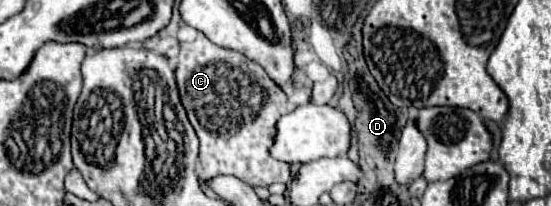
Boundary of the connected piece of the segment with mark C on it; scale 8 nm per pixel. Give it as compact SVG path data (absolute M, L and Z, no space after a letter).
M199 34L193 42L181 42L179 48L181 52L179 52L179 64L177 64L175 76L177 76L181 104L187 110L189 122L195 128L201 142L199 178L205 182L217 174L231 174L241 178L249 186L269 186L273 182L287 184L291 180L289 164L271 158L269 146L271 146L279 116L295 110L295 104L289 102L283 90L267 76L267 72L259 64L255 64L241 52L221 48L213 44L209 38L205 38L203 34Z

